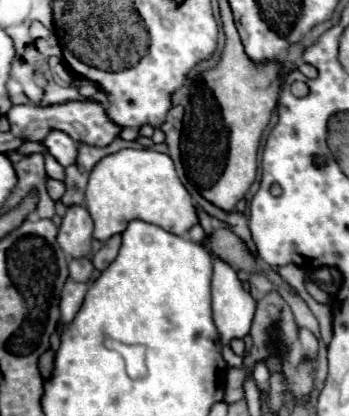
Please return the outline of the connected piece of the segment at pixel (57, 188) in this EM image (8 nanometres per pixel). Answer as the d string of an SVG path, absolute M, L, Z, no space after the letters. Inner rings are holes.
M48 178L46 186L48 186L48 194L50 194L52 200L60 200L62 194L64 194L64 190L66 190L66 188L64 188L64 182L60 182L60 180L52 180L52 178Z

